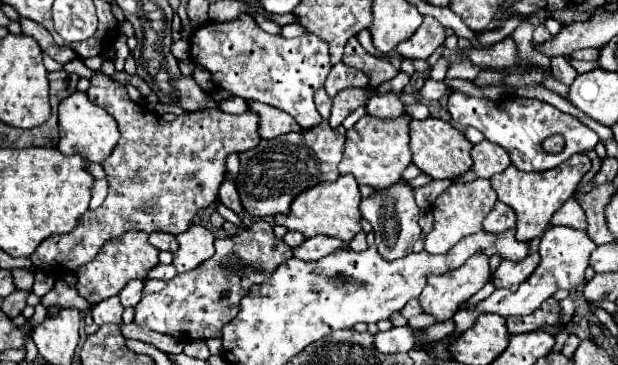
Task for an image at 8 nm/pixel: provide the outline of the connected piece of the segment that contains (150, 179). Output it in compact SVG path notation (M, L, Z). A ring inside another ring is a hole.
M97 74L91 78L91 86L87 90L87 96L91 102L107 110L119 124L121 140L113 154L105 160L103 168L107 172L109 182L109 196L97 210L87 210L75 228L69 234L53 234L41 242L39 258L35 260L37 270L47 272L77 272L79 266L91 262L99 248L109 240L115 238L127 230L143 230L147 234L151 232L169 232L169 234L181 234L189 228L193 216L197 210L209 206L215 202L219 194L219 186L225 176L225 160L231 152L245 152L255 148L261 142L261 136L257 134L257 114L243 112L239 116L225 114L217 108L207 108L201 112L189 112L185 116L177 116L173 122L165 122L157 112L133 102L127 96L127 90L123 84L115 82L111 76Z

